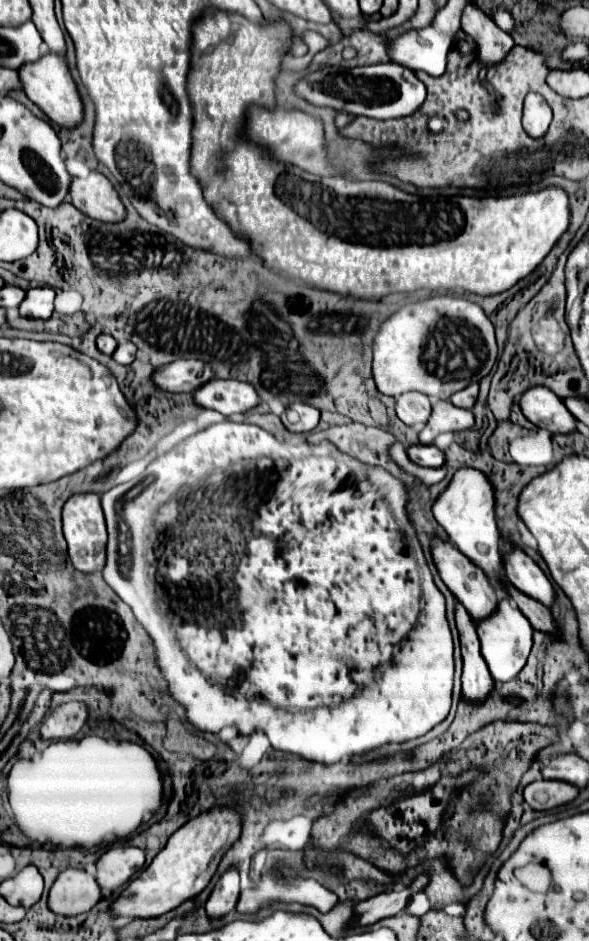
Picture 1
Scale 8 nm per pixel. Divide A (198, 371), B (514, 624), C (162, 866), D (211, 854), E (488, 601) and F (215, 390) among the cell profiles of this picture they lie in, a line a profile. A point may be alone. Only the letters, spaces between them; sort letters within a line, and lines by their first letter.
A
B
C D
E
F

